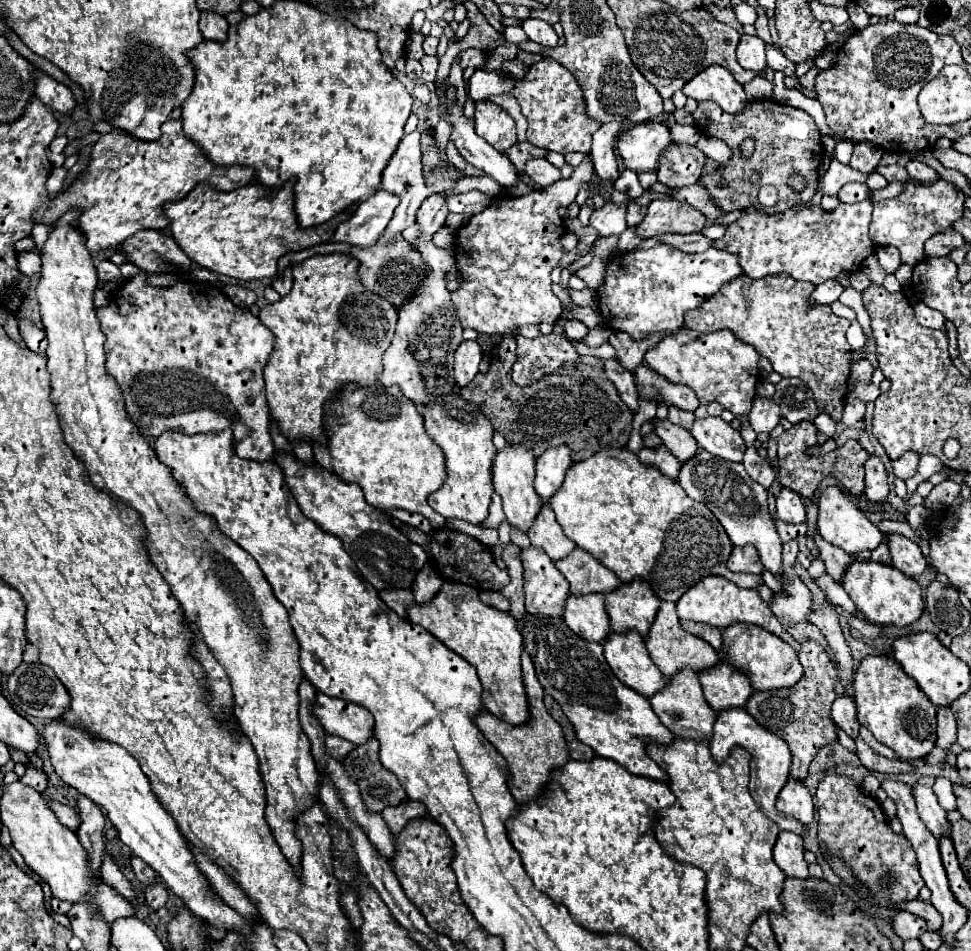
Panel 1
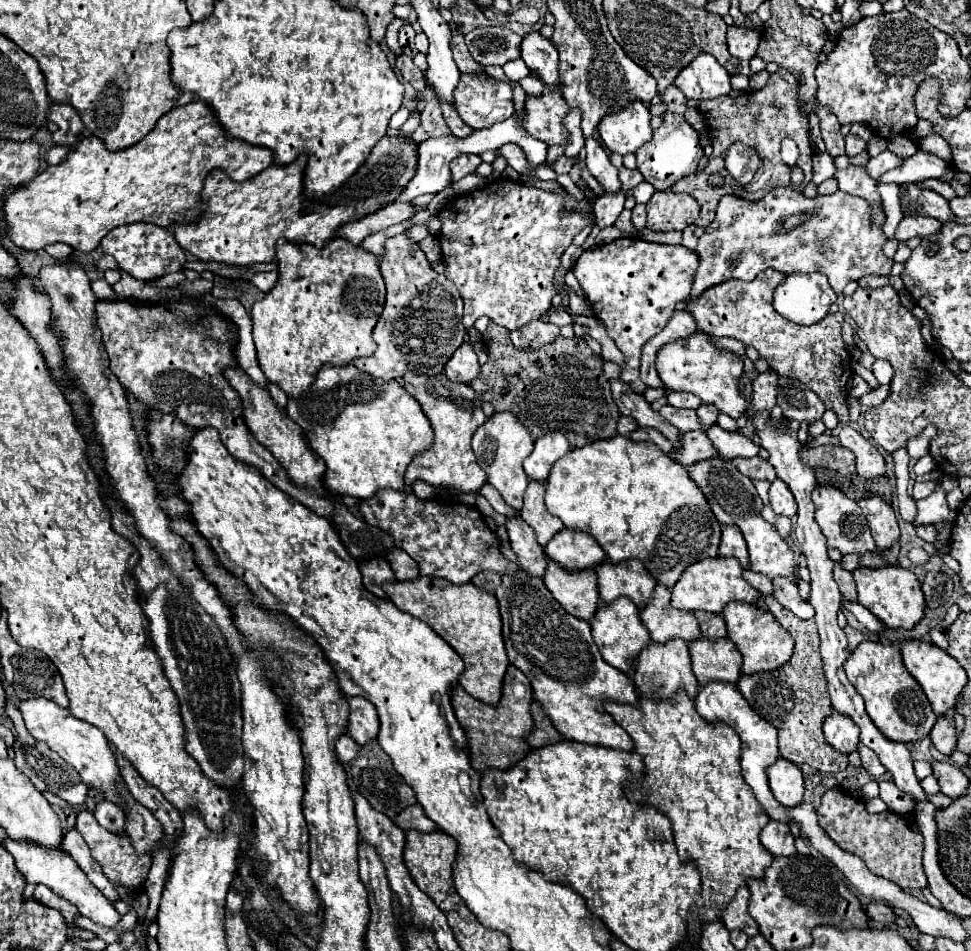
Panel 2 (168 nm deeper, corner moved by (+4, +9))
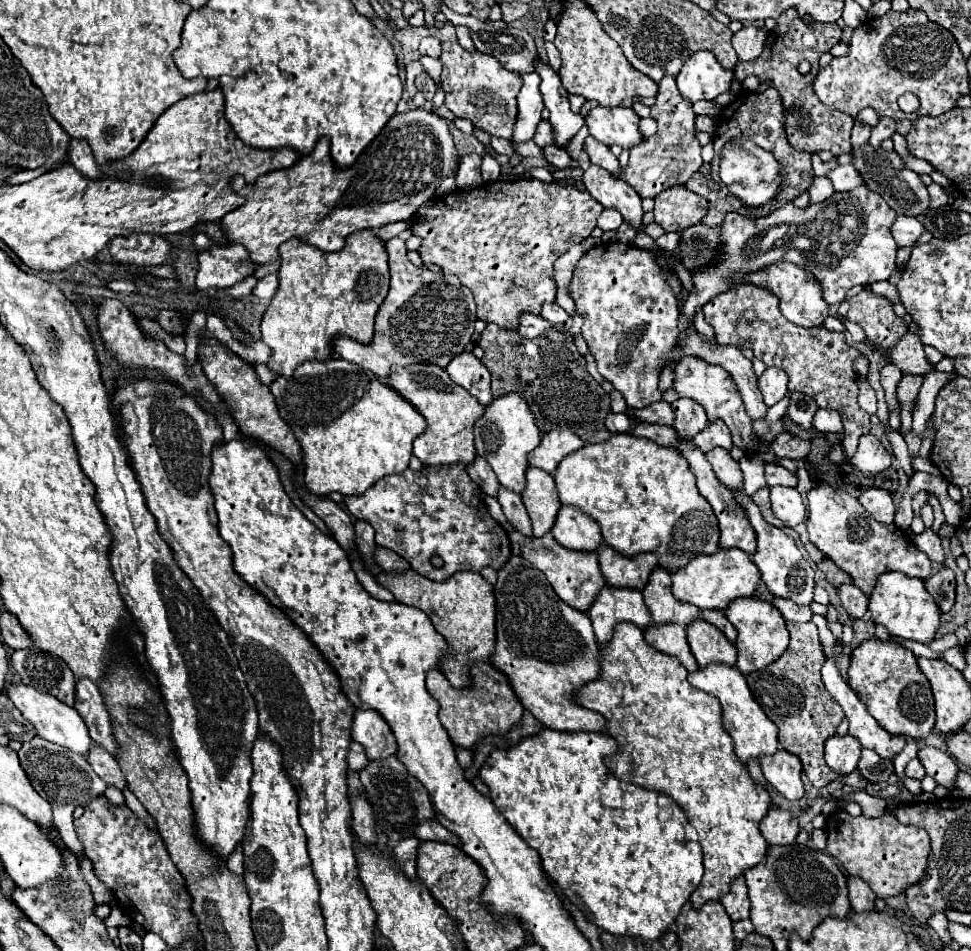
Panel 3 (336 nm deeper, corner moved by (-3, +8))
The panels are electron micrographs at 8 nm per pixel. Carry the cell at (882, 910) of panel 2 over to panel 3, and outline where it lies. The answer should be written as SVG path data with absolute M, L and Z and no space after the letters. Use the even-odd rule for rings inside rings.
M849 877L849 901L855 913L871 913L875 911L875 899L877 895L871 891L871 887L859 879L859 877Z

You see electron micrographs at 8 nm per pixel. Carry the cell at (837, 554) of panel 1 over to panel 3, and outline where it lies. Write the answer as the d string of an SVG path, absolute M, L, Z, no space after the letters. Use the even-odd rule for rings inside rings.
M853 583L841 585L839 587L839 597L841 597L841 603L843 603L843 607L847 609L847 613L851 617L859 619L859 617L865 615L869 599L867 599L867 595L857 585L853 585Z

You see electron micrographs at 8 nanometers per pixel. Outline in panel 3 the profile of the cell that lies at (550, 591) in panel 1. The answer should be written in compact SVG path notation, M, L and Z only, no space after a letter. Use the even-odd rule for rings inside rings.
M499 489L497 501L501 503L507 521L509 521L519 533L523 533L525 537L533 537L531 521L529 521L529 515L527 515L527 511L525 511L525 505L523 505L523 501L521 501L521 495L511 493L511 491L507 491L507 489Z

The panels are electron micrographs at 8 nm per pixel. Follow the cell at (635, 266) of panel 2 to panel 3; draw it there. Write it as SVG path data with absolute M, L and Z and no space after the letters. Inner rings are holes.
M601 243L589 249L575 265L571 297L583 315L581 333L597 359L599 373L623 393L633 409L661 399L657 389L663 357L675 347L679 307L653 253L627 243Z

